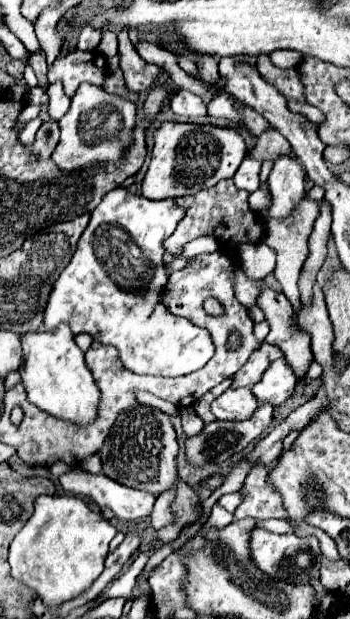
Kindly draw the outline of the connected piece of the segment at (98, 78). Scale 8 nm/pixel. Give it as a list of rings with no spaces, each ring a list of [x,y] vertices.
[[[69,52],[63,58],[57,58],[49,68],[49,82],[61,82],[65,94],[71,98],[79,84],[89,82],[103,88],[107,78],[107,60],[101,52]]]

